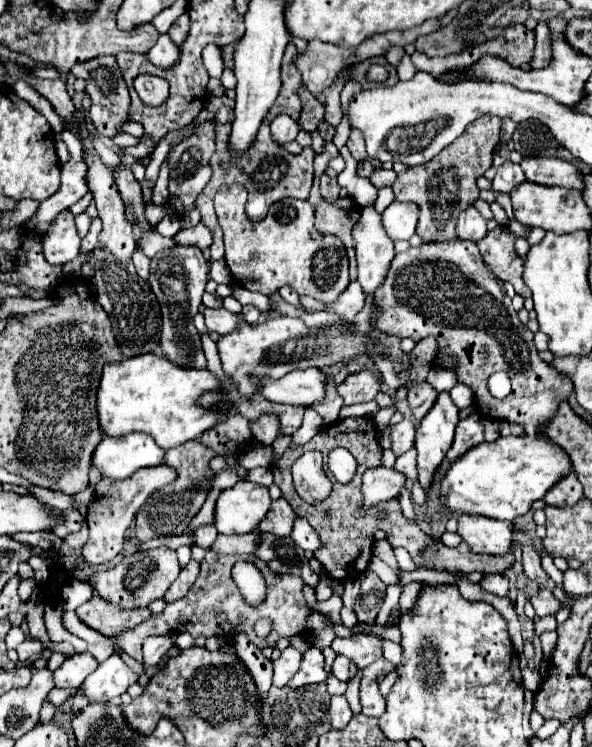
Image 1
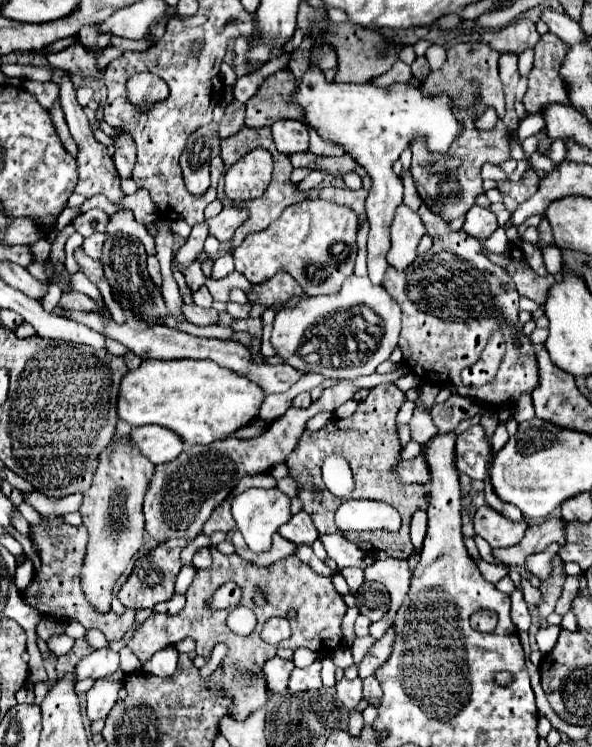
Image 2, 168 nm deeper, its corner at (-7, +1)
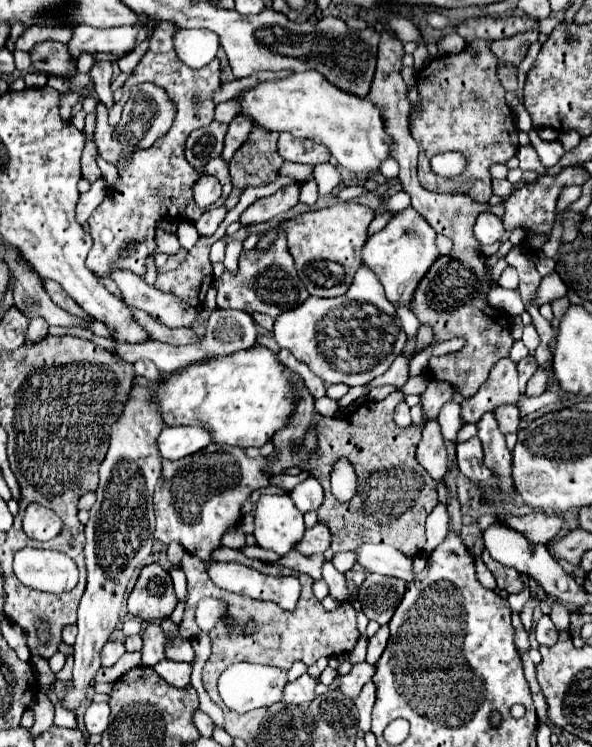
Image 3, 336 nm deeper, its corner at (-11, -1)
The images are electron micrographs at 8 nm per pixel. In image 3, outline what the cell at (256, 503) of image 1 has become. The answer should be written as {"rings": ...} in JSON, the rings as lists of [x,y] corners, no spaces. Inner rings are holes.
{"rings":[[[261,495],[255,511],[255,539],[257,545],[263,549],[271,549],[279,555],[287,555],[301,539],[305,533],[305,523],[303,523],[303,513],[293,505],[289,495]]]}

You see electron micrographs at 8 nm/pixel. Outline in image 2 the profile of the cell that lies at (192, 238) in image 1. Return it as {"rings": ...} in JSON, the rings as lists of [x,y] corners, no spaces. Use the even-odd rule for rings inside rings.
{"rings":[[[225,207],[217,217],[207,221],[209,227],[209,235],[213,235],[217,241],[229,241],[233,231],[247,219],[247,211],[245,209],[237,209],[237,207]]]}

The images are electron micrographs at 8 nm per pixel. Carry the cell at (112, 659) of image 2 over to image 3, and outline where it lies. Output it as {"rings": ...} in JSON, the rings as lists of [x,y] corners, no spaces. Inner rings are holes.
{"rings":[[[109,639],[109,641],[103,645],[103,649],[101,649],[101,663],[103,663],[105,667],[111,667],[111,665],[115,665],[115,663],[121,659],[123,653],[125,653],[123,641],[119,641],[119,639]]]}

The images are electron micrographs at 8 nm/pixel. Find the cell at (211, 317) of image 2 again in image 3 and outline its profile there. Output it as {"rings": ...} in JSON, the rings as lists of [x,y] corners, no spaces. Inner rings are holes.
{"rings":[[[115,271],[111,279],[117,283],[123,301],[129,307],[149,313],[155,321],[167,327],[191,327],[197,319],[197,311],[191,311],[191,307],[187,307],[181,299],[171,293],[157,291],[131,271]]]}

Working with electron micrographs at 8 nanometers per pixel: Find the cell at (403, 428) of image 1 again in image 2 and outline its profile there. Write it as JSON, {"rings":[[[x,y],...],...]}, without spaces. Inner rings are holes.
{"rings":[[[417,407],[415,409],[409,427],[411,427],[411,439],[417,441],[417,443],[421,443],[421,445],[425,441],[429,441],[431,437],[435,437],[435,433],[437,433],[437,429],[435,429],[435,425],[431,421],[429,409],[425,409],[425,407]]]}

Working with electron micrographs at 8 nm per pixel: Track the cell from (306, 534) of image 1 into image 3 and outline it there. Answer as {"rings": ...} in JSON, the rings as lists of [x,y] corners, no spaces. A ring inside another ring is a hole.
{"rings":[[[361,545],[357,549],[357,561],[369,573],[381,573],[389,577],[405,579],[407,583],[415,579],[413,575],[413,559],[399,553],[395,547],[389,545]]]}

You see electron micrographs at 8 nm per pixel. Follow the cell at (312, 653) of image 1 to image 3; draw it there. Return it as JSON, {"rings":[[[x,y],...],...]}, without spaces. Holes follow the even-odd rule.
{"rings":[[[301,675],[299,679],[295,679],[293,683],[287,683],[283,689],[283,703],[287,705],[301,705],[307,703],[315,697],[315,685],[317,681],[311,675]]]}

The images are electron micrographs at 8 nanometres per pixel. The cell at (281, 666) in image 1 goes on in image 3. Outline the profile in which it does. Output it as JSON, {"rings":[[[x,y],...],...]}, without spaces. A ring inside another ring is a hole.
{"rings":[[[235,663],[221,673],[219,695],[223,703],[237,713],[247,713],[259,707],[269,707],[283,697],[283,687],[287,685],[287,671],[279,671],[277,667],[255,665],[255,663]]]}

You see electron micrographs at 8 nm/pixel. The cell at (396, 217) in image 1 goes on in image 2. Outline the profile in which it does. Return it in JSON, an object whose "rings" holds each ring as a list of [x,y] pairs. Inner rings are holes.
{"rings":[[[399,205],[391,223],[391,249],[387,253],[389,265],[405,269],[417,255],[417,243],[425,235],[421,217],[407,205]]]}

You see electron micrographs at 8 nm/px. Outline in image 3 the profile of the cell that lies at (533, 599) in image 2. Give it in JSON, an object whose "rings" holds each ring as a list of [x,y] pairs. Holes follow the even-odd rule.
{"rings":[[[483,549],[481,559],[485,561],[487,569],[495,575],[497,579],[497,587],[507,591],[507,593],[517,593],[523,589],[523,581],[519,579],[519,573],[513,567],[503,567],[501,563],[495,563],[495,559],[491,559],[491,555]]]}

